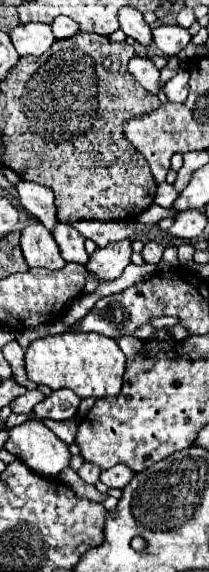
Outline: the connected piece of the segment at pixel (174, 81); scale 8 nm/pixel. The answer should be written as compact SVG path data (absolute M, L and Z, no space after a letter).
M180 64L180 70L174 78L170 78L164 86L164 92L170 102L184 102L188 96L188 68L186 64Z

